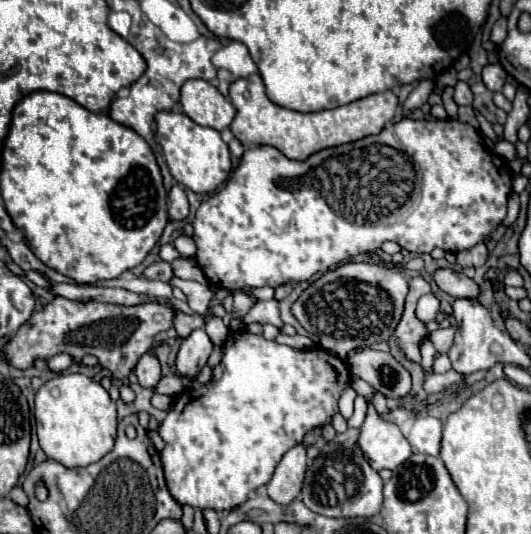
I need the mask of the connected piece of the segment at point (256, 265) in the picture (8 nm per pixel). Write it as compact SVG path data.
M402 118L400 122L396 122L396 134L398 140L394 142L392 130L390 126L386 126L380 134L376 136L366 136L358 142L352 144L342 144L342 146L334 146L334 148L326 148L320 150L316 154L312 154L308 160L304 162L296 162L286 158L280 150L272 148L272 146L252 146L244 150L244 156L240 160L240 166L234 170L234 174L230 176L230 180L226 182L226 186L222 190L218 190L214 196L206 198L194 218L194 234L192 240L196 242L196 264L200 266L200 270L204 272L204 276L214 284L214 286L222 286L224 290L250 290L250 288L258 288L258 286L280 286L284 282L300 282L300 280L308 280L312 278L316 272L326 272L334 266L338 266L340 262L354 258L362 252L368 250L380 250L380 246L386 240L394 240L398 242L402 248L406 248L412 254L430 254L434 248L442 248L446 252L464 252L474 248L476 244L484 242L506 218L506 206L508 206L508 194L512 192L512 170L510 164L498 156L496 152L490 152L484 144L482 144L482 134L460 120L454 118L446 118L446 120L412 120L412 118Z

